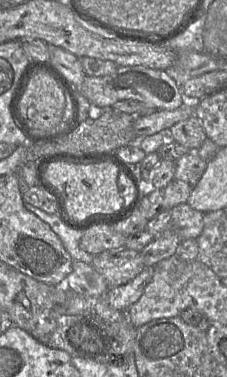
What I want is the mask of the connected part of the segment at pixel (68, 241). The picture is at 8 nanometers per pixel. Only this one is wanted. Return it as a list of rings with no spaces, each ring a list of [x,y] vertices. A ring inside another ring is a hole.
[[[23,200],[26,210],[35,214],[39,219],[47,223],[53,232],[60,238],[63,246],[75,261],[81,261],[88,264],[92,263],[94,256],[80,248],[80,240],[84,231],[75,230],[66,226],[57,214],[48,214],[39,208]]]

